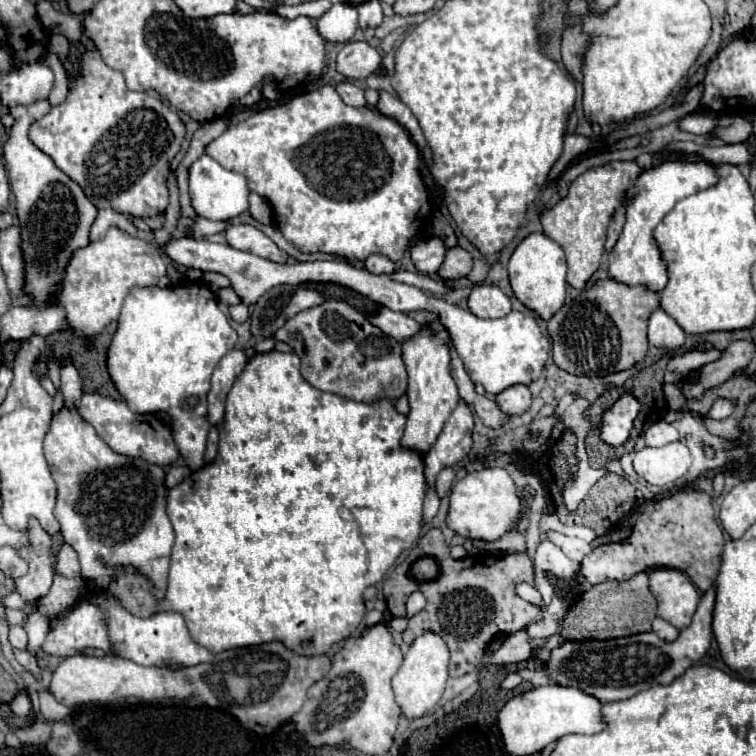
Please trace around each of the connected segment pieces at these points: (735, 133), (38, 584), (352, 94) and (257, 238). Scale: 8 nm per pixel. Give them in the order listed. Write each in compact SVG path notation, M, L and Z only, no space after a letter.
M720 115L714 135L726 143L744 143L752 133L752 123L738 115Z
M32 517L28 521L28 529L24 531L28 537L28 545L20 547L16 553L28 561L28 573L16 577L16 591L26 603L34 603L48 595L52 581L56 577L56 553L52 549L50 535L40 527L40 523Z
M346 81L344 83L338 83L336 85L336 91L342 97L342 101L348 103L348 105L352 105L352 107L364 107L366 105L364 89L360 89L360 87L352 85L352 83L346 83Z
M228 225L226 239L228 239L228 245L234 249L248 251L276 263L286 263L288 259L288 253L282 251L270 237L266 237L254 225Z

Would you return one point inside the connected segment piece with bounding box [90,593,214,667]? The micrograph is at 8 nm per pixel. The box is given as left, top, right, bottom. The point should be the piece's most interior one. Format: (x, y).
(164, 640)

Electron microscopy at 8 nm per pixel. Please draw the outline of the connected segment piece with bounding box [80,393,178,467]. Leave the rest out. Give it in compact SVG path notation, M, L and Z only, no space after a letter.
M96 393L92 395L82 395L82 405L80 405L82 417L94 425L98 435L118 453L130 455L130 457L140 457L146 459L148 463L154 465L170 465L178 457L178 449L172 439L171 428L163 423L154 414L132 413L124 401L114 401L108 397L100 397Z

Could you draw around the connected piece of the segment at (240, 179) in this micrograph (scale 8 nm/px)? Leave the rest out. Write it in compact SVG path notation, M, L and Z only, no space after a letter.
M208 155L198 157L188 167L188 185L190 185L190 199L192 207L200 217L212 219L212 221L226 221L232 217L238 217L240 213L248 211L248 183L244 175L238 175L234 171L224 169L218 161L214 161Z

